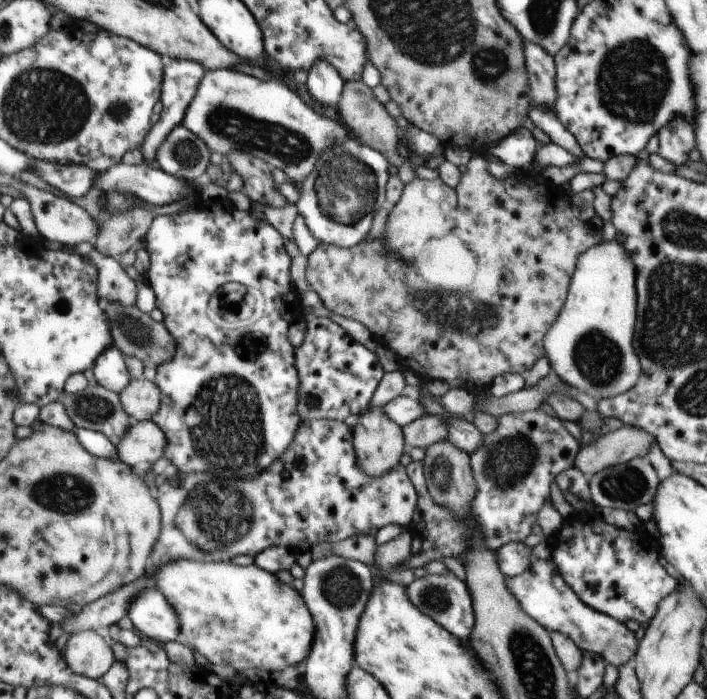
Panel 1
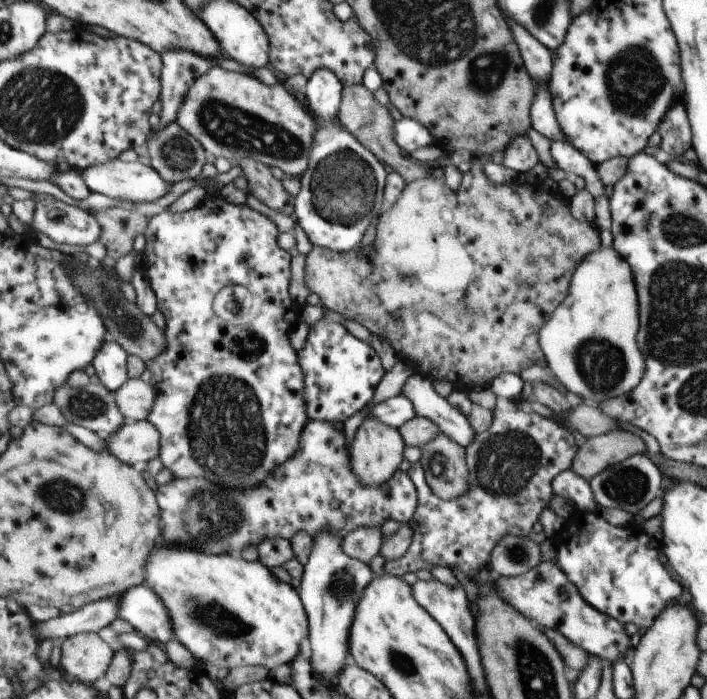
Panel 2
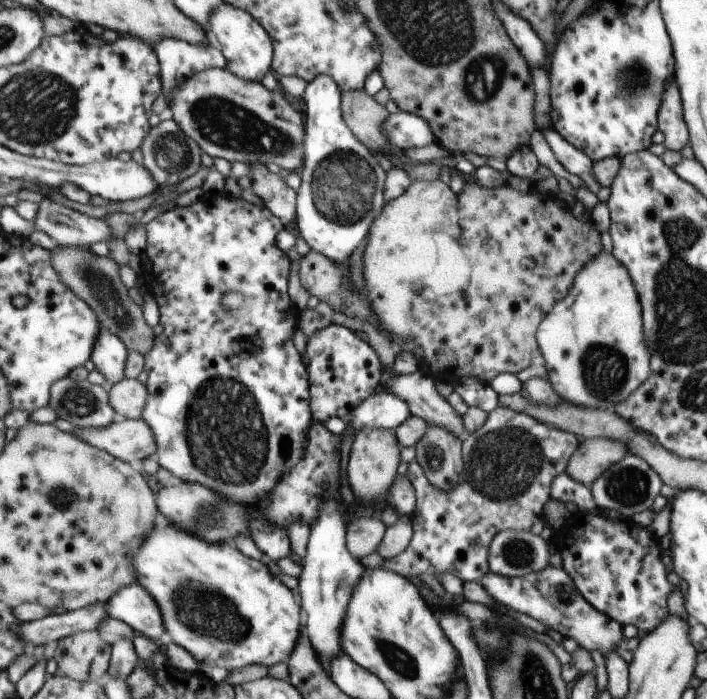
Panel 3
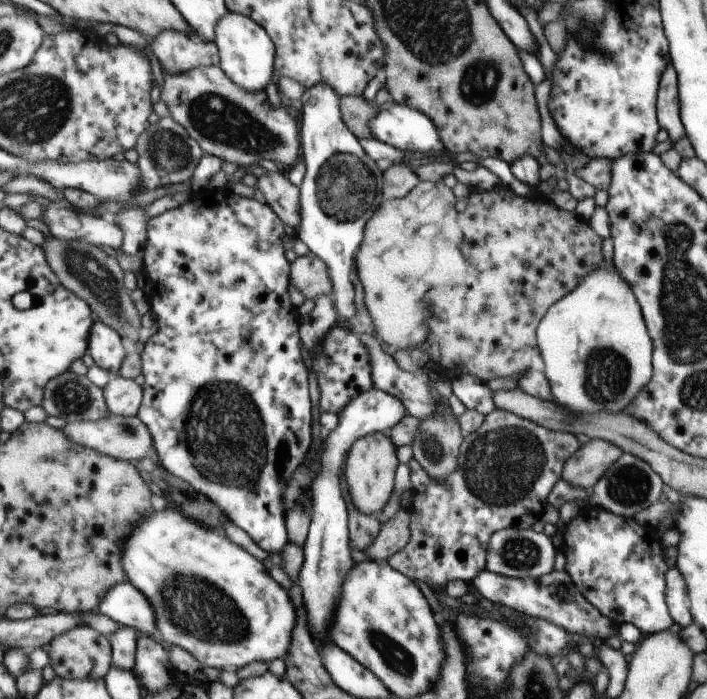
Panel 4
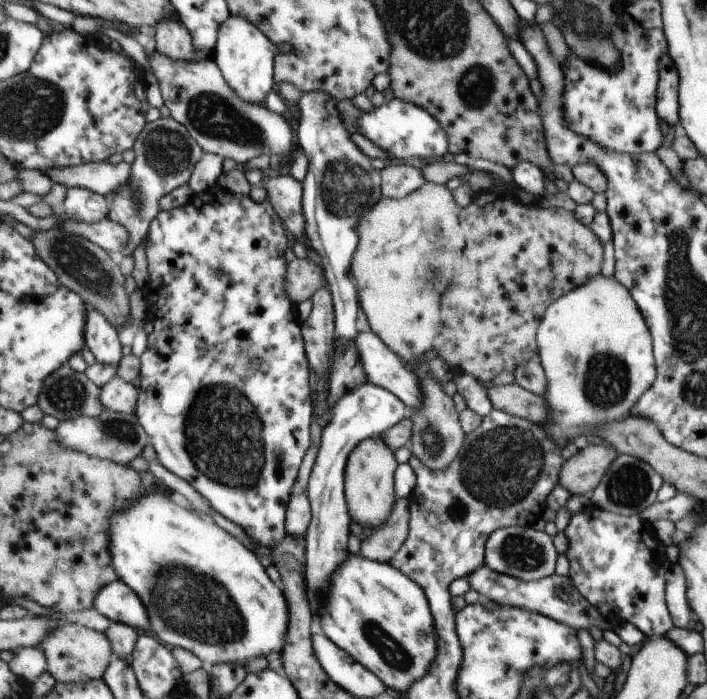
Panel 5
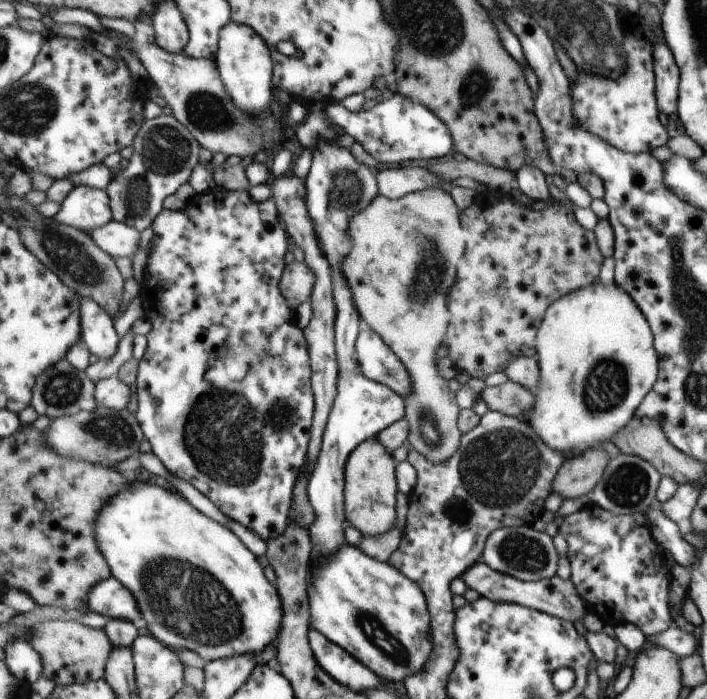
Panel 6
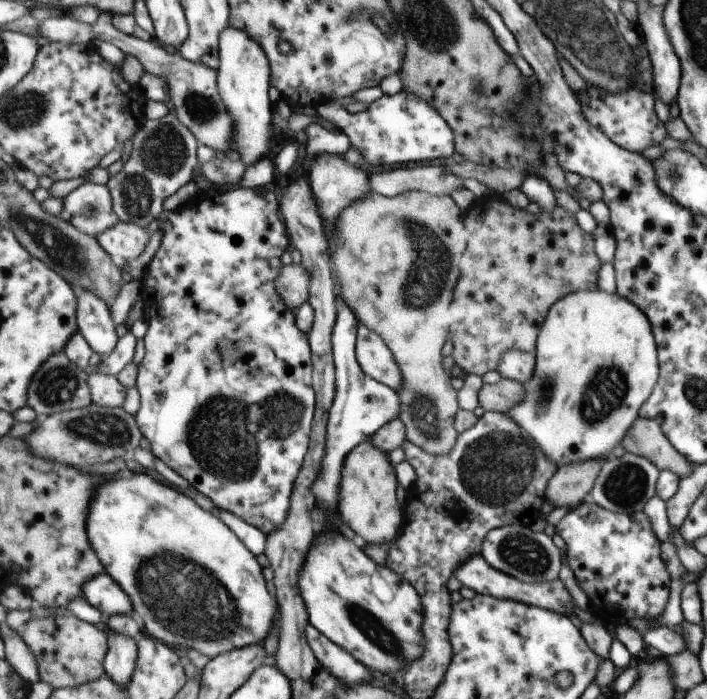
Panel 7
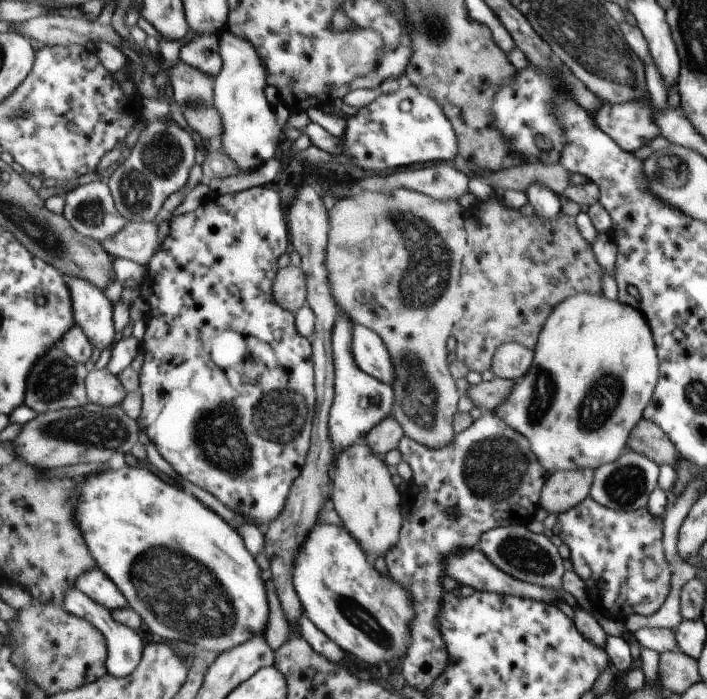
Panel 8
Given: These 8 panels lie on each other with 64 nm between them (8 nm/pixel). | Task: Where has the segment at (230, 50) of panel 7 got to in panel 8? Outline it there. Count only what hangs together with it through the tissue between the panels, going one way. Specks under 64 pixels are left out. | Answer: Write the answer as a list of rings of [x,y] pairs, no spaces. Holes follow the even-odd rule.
[[[229,30],[221,34],[221,53],[224,68],[216,79],[216,90],[218,110],[226,120],[226,134],[220,149],[232,158],[234,167],[239,167],[241,172],[252,172],[268,162],[268,159],[274,159],[284,129],[276,119],[274,106],[268,103],[264,94],[269,85],[269,70],[258,48],[244,36]]]

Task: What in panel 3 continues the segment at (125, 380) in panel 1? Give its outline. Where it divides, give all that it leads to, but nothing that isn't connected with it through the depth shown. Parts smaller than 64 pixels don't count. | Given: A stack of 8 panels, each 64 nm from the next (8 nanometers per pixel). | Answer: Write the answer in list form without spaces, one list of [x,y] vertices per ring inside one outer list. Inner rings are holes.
[[[103,328],[97,350],[94,351],[93,362],[112,387],[127,379],[126,369],[130,356],[128,349],[120,336],[116,336],[110,329]]]

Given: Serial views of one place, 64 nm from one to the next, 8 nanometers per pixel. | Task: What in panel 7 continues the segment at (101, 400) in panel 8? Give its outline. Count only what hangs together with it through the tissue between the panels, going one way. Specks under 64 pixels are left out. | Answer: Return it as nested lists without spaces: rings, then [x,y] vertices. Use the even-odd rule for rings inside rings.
[[[91,374],[90,386],[93,389],[94,403],[103,407],[120,408],[126,404],[128,387],[117,376],[109,374]]]

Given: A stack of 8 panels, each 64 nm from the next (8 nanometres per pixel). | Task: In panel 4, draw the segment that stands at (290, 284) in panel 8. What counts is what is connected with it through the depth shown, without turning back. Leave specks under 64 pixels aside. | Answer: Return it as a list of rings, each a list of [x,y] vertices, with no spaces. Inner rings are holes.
[[[310,252],[294,260],[293,279],[290,282],[307,299],[333,295],[334,284],[329,266]]]

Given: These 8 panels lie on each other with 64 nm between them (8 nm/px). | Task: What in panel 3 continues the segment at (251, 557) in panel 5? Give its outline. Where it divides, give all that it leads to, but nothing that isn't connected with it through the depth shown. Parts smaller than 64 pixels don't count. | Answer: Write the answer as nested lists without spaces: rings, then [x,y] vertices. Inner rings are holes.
[[[161,520],[156,525],[156,528],[154,528],[154,532],[150,532],[150,536],[146,536],[146,540],[142,543],[142,550],[138,552],[138,556],[134,556],[134,568],[138,572],[138,583],[144,586],[146,590],[150,590],[150,594],[158,600],[158,604],[160,604],[160,608],[164,612],[164,620],[166,620],[166,628],[168,628],[167,633],[173,641],[187,648],[200,662],[216,664],[219,667],[226,668],[230,673],[236,672],[240,668],[246,668],[246,666],[252,666],[253,664],[262,664],[270,667],[280,662],[287,663],[290,655],[296,650],[294,642],[296,642],[298,632],[300,632],[300,608],[294,602],[292,592],[284,584],[280,584],[280,579],[274,578],[262,562],[246,556],[237,547],[231,544],[224,544],[224,542],[222,544],[210,544],[208,540],[178,528],[174,522],[172,524],[166,524],[166,522],[168,520],[164,520],[164,522]]]

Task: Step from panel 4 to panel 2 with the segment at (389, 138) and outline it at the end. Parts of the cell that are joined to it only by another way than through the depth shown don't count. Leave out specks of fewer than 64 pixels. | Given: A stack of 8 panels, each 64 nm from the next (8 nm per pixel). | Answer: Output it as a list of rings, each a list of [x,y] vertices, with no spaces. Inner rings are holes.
[[[403,117],[394,126],[394,142],[410,156],[414,150],[434,144],[435,138],[423,122],[414,120],[413,117]]]

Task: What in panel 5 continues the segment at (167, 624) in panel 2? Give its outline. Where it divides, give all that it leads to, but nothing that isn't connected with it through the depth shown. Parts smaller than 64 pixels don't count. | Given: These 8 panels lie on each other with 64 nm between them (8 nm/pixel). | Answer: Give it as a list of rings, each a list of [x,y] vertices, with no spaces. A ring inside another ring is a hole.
[[[124,581],[113,582],[98,597],[96,609],[114,622],[129,624],[139,630],[150,630],[152,620],[140,594]]]

